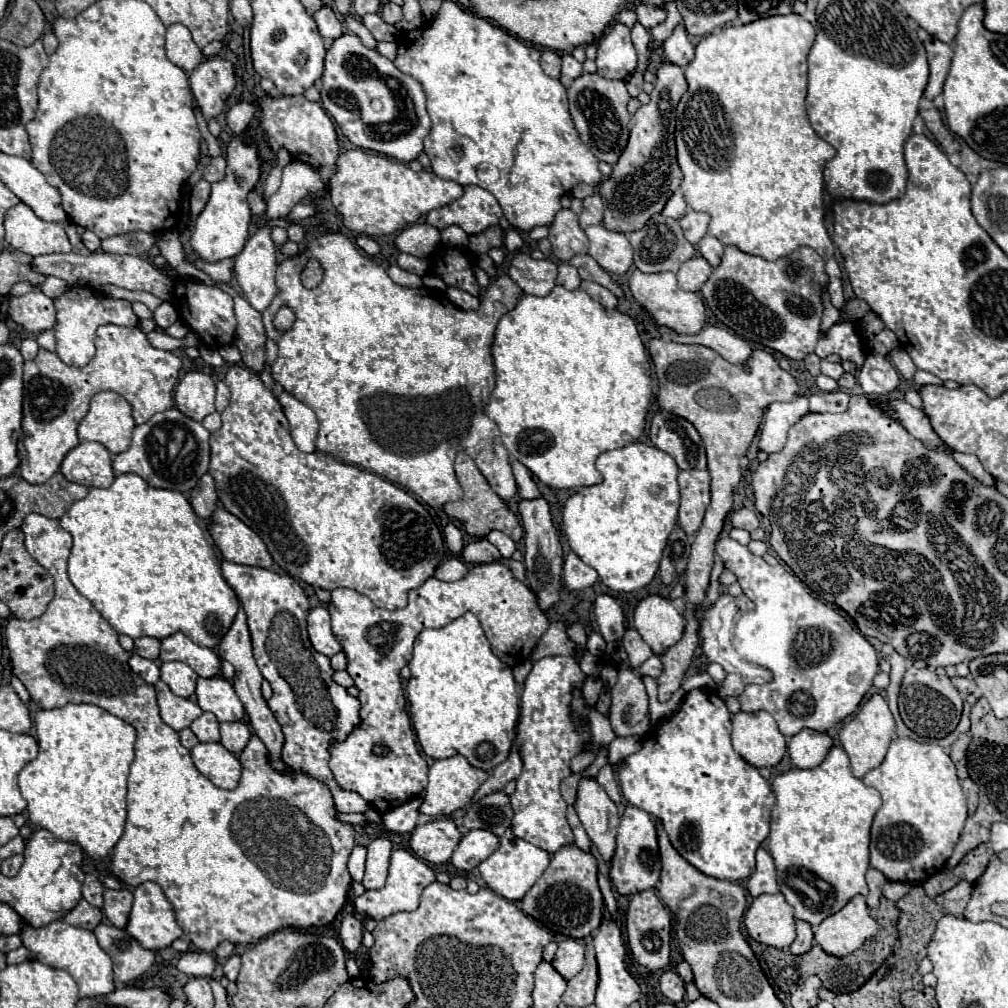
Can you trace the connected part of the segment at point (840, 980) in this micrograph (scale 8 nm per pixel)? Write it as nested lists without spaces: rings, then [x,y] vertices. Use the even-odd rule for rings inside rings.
[[[885,897],[880,900],[880,905],[877,909],[869,909],[869,915],[877,919],[879,923],[879,931],[875,937],[867,939],[863,943],[863,947],[859,947],[857,951],[853,951],[851,955],[847,957],[831,957],[829,953],[825,953],[819,945],[813,945],[807,953],[803,955],[793,955],[789,951],[781,951],[781,949],[775,949],[775,947],[767,947],[763,951],[763,961],[767,963],[769,967],[769,975],[773,979],[773,983],[781,989],[781,991],[789,991],[793,985],[805,981],[807,977],[811,975],[817,975],[825,989],[833,991],[833,993],[851,993],[855,989],[859,989],[877,969],[879,965],[893,953],[893,945],[898,939],[898,930],[896,924],[899,918],[899,910],[895,903],[888,901]]]

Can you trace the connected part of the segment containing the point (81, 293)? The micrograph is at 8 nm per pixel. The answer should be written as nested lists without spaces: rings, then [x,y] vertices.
[[[71,287],[67,293],[55,299],[57,309],[57,325],[55,325],[55,339],[57,339],[57,355],[63,363],[85,367],[93,355],[95,355],[95,331],[99,325],[125,325],[133,327],[139,323],[137,315],[131,309],[129,301],[111,299],[105,295],[99,295],[97,291],[89,287]]]

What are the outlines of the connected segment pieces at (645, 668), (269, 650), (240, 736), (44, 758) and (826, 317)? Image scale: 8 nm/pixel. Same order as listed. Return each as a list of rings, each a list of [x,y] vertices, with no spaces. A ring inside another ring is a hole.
[[[657,655],[649,657],[649,659],[639,667],[639,673],[641,673],[641,675],[651,675],[651,677],[657,679],[657,677],[663,673],[663,663],[661,663],[661,659],[659,659]]]
[[[231,561],[221,563],[221,573],[241,599],[253,639],[257,667],[273,687],[269,707],[285,733],[283,761],[293,771],[323,781],[331,789],[337,811],[365,813],[371,805],[367,805],[367,801],[363,801],[357,793],[339,789],[333,773],[329,771],[329,741],[343,741],[353,731],[353,727],[359,725],[361,705],[357,697],[351,697],[345,687],[333,681],[329,659],[309,645],[305,623],[309,601],[301,585],[289,575]]]
[[[235,721],[235,723],[221,723],[221,745],[235,753],[235,755],[241,755],[241,751],[245,749],[247,741],[251,737],[251,731],[247,725],[243,725],[241,721]]]
[[[69,703],[59,709],[39,711],[35,717],[35,731],[39,755],[19,773],[19,787],[27,801],[29,821],[39,829],[51,831],[61,841],[81,845],[81,849],[93,859],[105,857],[115,847],[125,829],[127,775],[133,763],[135,729],[97,705]]]
[[[824,289],[822,293],[822,301],[824,310],[821,321],[821,331],[826,332],[834,323],[836,323],[840,319],[841,312],[838,311],[834,306],[832,306],[830,295],[827,289]]]

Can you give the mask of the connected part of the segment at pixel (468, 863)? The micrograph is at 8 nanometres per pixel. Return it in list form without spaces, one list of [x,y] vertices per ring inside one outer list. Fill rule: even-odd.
[[[483,829],[469,831],[457,845],[457,849],[451,857],[451,863],[457,869],[471,871],[481,861],[485,861],[491,853],[495,853],[497,847],[499,847],[499,837],[495,837],[495,833],[487,833]]]

